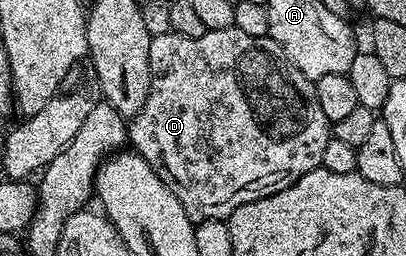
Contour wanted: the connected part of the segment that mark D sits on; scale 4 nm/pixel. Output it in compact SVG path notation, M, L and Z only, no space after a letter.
M207 29L203 35L188 37L169 32L167 35L159 35L149 42L149 66L151 67L151 87L147 91L147 103L143 103L143 111L131 118L128 122L128 144L132 146L140 157L147 159L147 163L157 172L159 179L167 183L169 190L183 203L183 211L187 211L189 218L199 221L220 221L228 219L235 211L235 207L243 207L243 203L251 203L255 199L263 199L267 195L275 195L291 183L298 181L303 175L307 175L313 169L321 168L323 159L323 147L327 147L331 136L331 122L323 110L319 107L319 99L315 99L315 87L312 81L308 81L283 55L279 43L267 37L247 35L238 29Z

